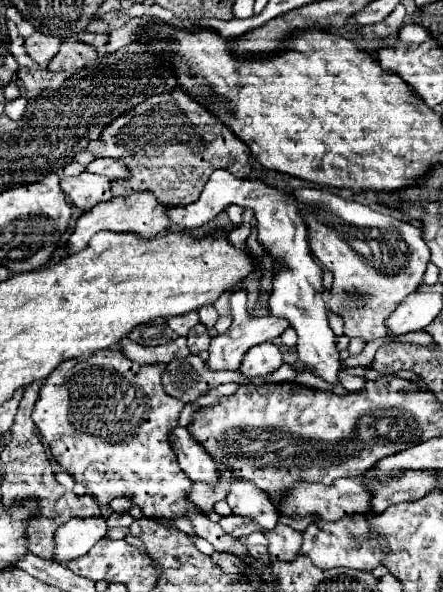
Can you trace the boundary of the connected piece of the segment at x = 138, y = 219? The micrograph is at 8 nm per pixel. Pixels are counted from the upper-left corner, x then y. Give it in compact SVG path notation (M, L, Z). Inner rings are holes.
M143 191L143 193L133 193L127 199L113 199L109 203L99 203L97 207L93 207L93 211L87 211L79 217L77 227L73 231L73 235L67 241L67 251L69 253L77 253L81 249L87 247L89 239L99 233L99 231L115 231L115 233L135 233L141 239L151 239L159 233L163 233L171 223L169 217L165 215L167 207L161 207L157 203L157 199L151 195L151 191Z

